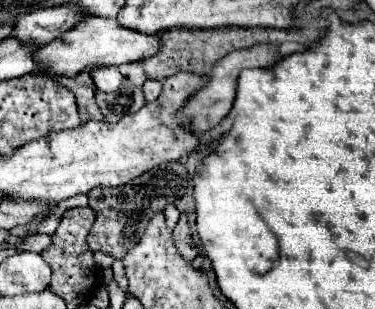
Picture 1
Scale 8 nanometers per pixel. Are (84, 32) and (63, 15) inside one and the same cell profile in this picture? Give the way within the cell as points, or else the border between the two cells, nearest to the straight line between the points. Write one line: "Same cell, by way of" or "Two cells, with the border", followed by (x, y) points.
Two cells, with the border (36, 48), (49, 44), (52, 40), (62, 36), (63, 33), (69, 32), (69, 29), (83, 22), (86, 18)

